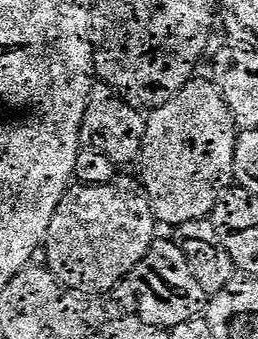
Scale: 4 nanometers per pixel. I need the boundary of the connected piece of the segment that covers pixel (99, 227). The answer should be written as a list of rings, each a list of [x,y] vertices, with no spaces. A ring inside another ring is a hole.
[[[117,176],[113,181],[96,186],[72,185],[65,192],[61,204],[57,204],[57,212],[53,212],[53,220],[49,224],[45,254],[47,250],[46,269],[51,275],[66,286],[68,290],[80,292],[111,292],[119,285],[119,281],[149,252],[157,237],[157,223],[147,189],[138,177],[123,178]]]

